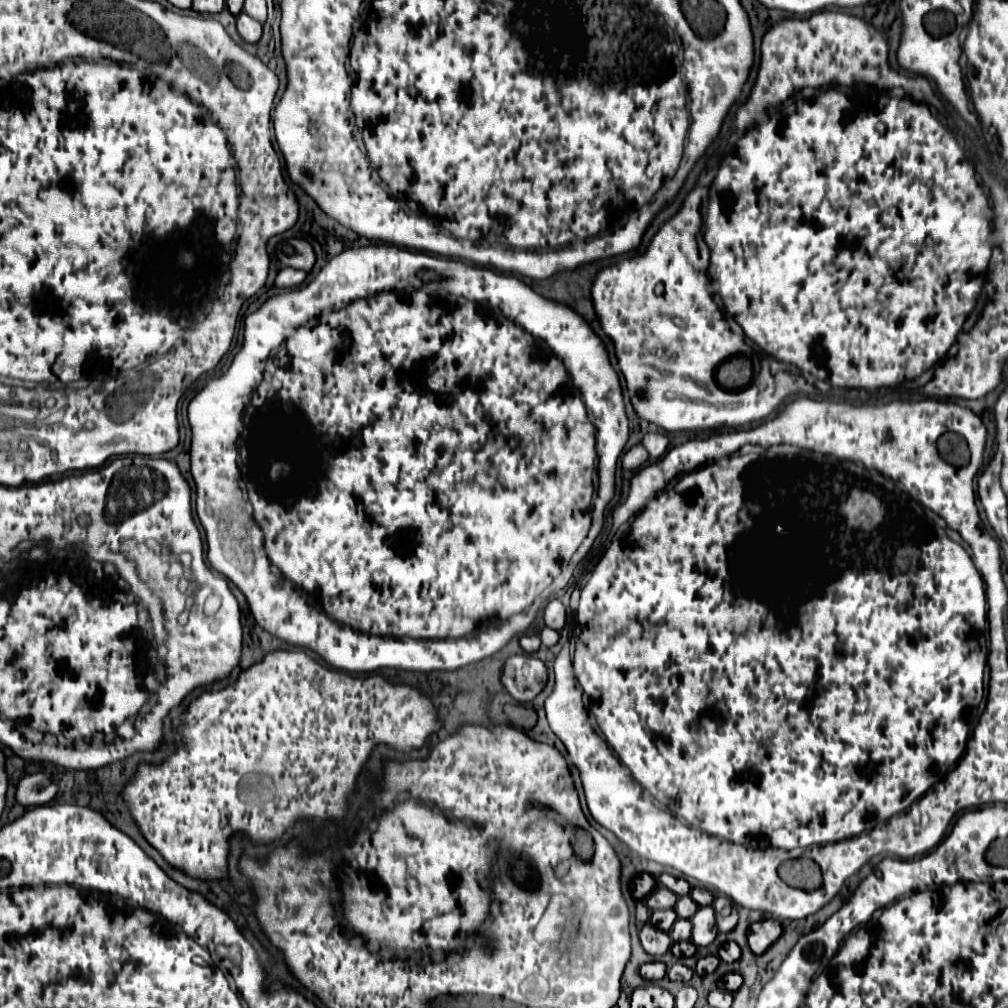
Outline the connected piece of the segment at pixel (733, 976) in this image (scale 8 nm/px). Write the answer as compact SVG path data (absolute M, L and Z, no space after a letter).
M728 973L722 978L722 982L725 990L735 992L741 987L743 978L738 973Z

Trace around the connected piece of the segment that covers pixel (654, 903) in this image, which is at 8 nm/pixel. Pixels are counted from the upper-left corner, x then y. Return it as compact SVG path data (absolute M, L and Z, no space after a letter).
M658 886L644 902L646 902L646 906L650 908L650 910L666 910L666 908L674 908L674 904L676 904L676 900L678 900L678 896L674 894L674 892L670 892L668 888L664 888L664 886Z

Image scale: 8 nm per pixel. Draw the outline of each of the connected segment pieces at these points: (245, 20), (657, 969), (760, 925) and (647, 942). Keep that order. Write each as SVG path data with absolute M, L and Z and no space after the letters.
M242 12L242 14L238 16L238 34L240 34L240 38L242 38L244 42L256 44L256 42L260 40L260 36L262 36L262 24Z
M648 962L648 964L642 966L640 974L646 980L660 980L666 974L666 964L664 962Z
M760 920L750 926L748 944L754 954L764 954L782 934L782 924L776 920Z
M646 924L642 930L640 930L640 942L644 946L644 950L652 956L662 956L666 954L670 948L672 948L672 938L670 934L662 932L662 930L656 930L654 926Z

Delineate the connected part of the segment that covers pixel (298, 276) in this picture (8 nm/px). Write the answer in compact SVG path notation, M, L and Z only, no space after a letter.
M282 268L278 272L278 276L276 276L276 286L290 290L290 288L300 286L304 282L304 278L306 278L306 272L304 270L298 270L298 268Z

